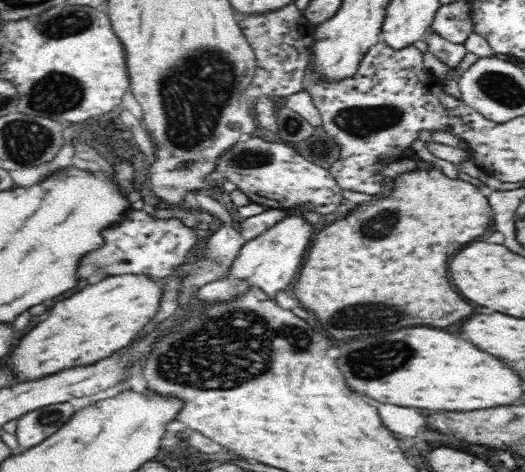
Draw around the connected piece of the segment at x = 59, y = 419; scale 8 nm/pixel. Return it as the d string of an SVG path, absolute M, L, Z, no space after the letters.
M70 402L50 404L18 418L19 445L31 448L57 433L74 416Z

